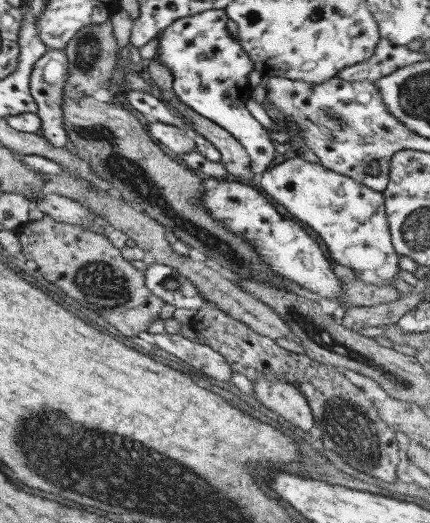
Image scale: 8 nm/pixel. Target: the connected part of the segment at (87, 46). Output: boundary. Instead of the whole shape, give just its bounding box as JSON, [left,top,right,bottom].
[63,20,120,100]

